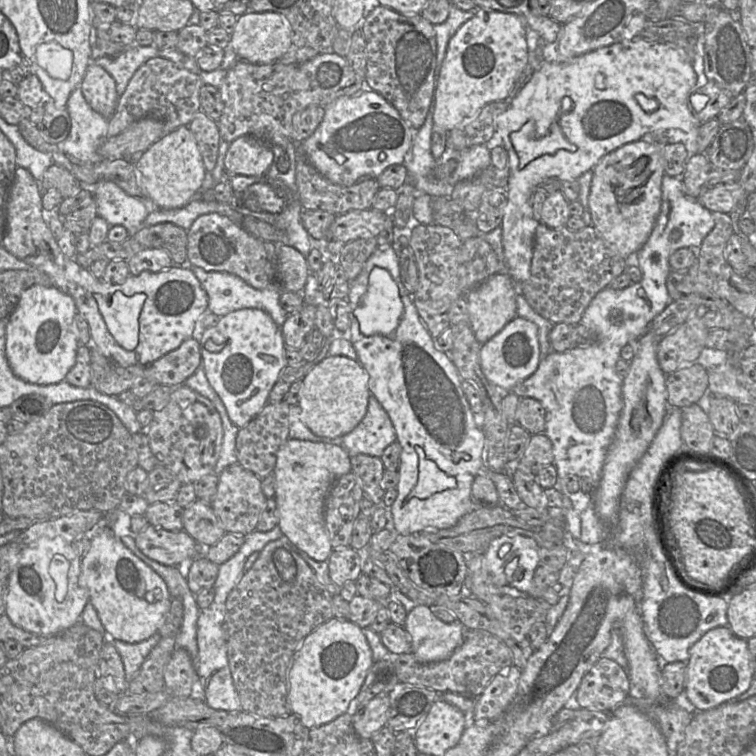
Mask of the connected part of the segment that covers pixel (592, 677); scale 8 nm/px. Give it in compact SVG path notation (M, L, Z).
M600 657L583 677L580 686L566 705L593 711L612 711L629 697L627 672L614 660Z

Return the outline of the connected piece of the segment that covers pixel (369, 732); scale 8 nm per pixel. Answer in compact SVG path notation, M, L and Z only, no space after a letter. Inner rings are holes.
M380 694L366 705L359 707L352 717L354 730L359 738L370 738L386 726L390 701L387 694Z

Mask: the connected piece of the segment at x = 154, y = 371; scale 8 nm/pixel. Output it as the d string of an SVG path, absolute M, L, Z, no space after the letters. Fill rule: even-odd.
M191 337L183 341L178 348L148 365L144 370L143 378L158 385L175 388L184 384L201 363L200 342Z

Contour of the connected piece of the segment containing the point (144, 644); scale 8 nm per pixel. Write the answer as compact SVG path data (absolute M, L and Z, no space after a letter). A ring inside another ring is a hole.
M157 632L150 638L138 643L126 643L121 640L115 640L104 634L106 641L112 643L121 656L125 679L129 684L137 675L142 663L147 658L151 650L160 641L160 634Z

